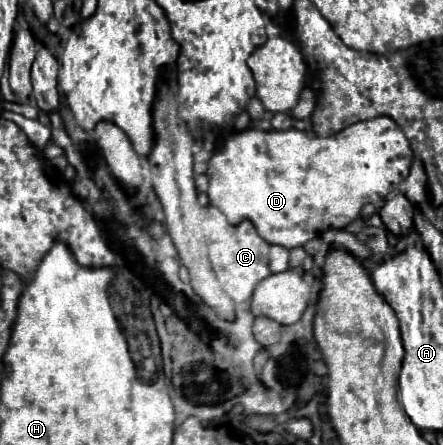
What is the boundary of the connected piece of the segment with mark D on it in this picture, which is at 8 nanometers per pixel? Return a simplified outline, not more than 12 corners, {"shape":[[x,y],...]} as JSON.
{"shape":[[388,116],[208,134],[208,198],[294,250],[408,176]]}

